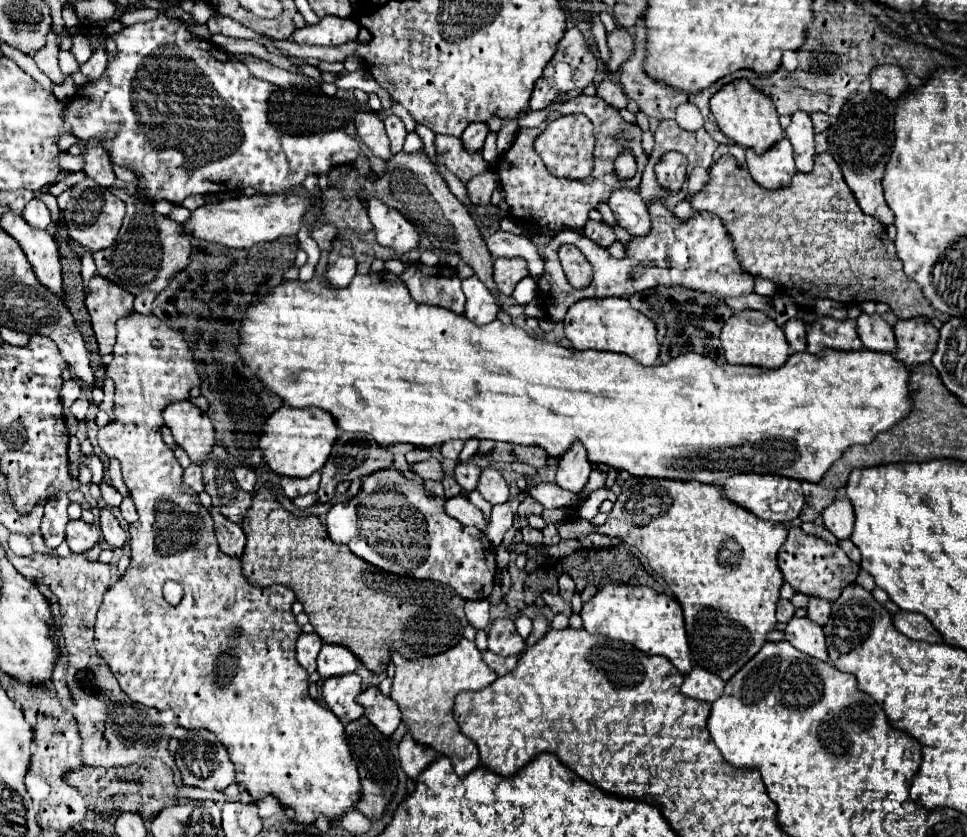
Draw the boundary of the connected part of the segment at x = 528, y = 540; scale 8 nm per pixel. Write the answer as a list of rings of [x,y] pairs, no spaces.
[[[525,526],[523,530],[521,530],[521,534],[523,534],[523,542],[525,544],[541,544],[543,542],[543,536],[541,536],[541,530],[537,530],[537,528],[531,528],[531,526]]]

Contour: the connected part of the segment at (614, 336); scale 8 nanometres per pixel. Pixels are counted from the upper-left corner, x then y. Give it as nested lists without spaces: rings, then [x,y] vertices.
[[[603,298],[603,300],[579,300],[575,302],[565,318],[565,336],[575,350],[613,350],[633,356],[643,366],[653,366],[659,356],[655,324],[641,312],[629,306],[625,298]]]

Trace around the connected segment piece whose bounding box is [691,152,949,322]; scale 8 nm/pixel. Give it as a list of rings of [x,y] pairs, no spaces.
[[[827,152],[815,156],[815,166],[811,172],[797,172],[791,186],[777,190],[767,190],[755,184],[747,168],[739,166],[735,156],[725,154],[711,166],[711,180],[697,194],[693,194],[691,206],[699,212],[713,210],[725,222],[727,232],[731,232],[741,266],[753,276],[773,280],[785,294],[793,298],[833,298],[843,304],[873,300],[889,304],[899,318],[925,316],[941,322],[949,320],[949,316],[937,312],[931,306],[931,302],[923,296],[919,284],[903,274],[901,260],[895,256],[887,228],[881,228],[877,218],[865,214],[859,208],[853,192],[843,180],[837,162]]]

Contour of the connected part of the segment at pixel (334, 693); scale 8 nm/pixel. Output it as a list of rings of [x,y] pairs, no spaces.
[[[357,672],[333,676],[323,680],[323,700],[327,702],[327,708],[343,722],[349,724],[351,720],[357,720],[363,716],[361,704],[355,702],[357,694],[361,692],[361,676]]]

